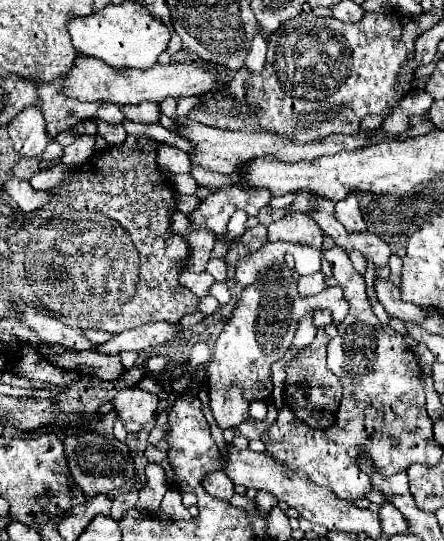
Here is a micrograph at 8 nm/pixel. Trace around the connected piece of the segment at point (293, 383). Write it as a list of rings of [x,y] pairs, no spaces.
[[[321,329],[317,333],[315,341],[309,347],[305,347],[305,349],[290,349],[292,358],[285,366],[287,374],[285,399],[299,421],[310,423],[310,417],[314,417],[318,410],[331,409],[331,407],[339,405],[339,401],[341,401],[343,387],[341,387],[337,375],[333,375],[329,371],[327,363],[325,363],[325,349],[327,349],[329,339],[331,337]]]

